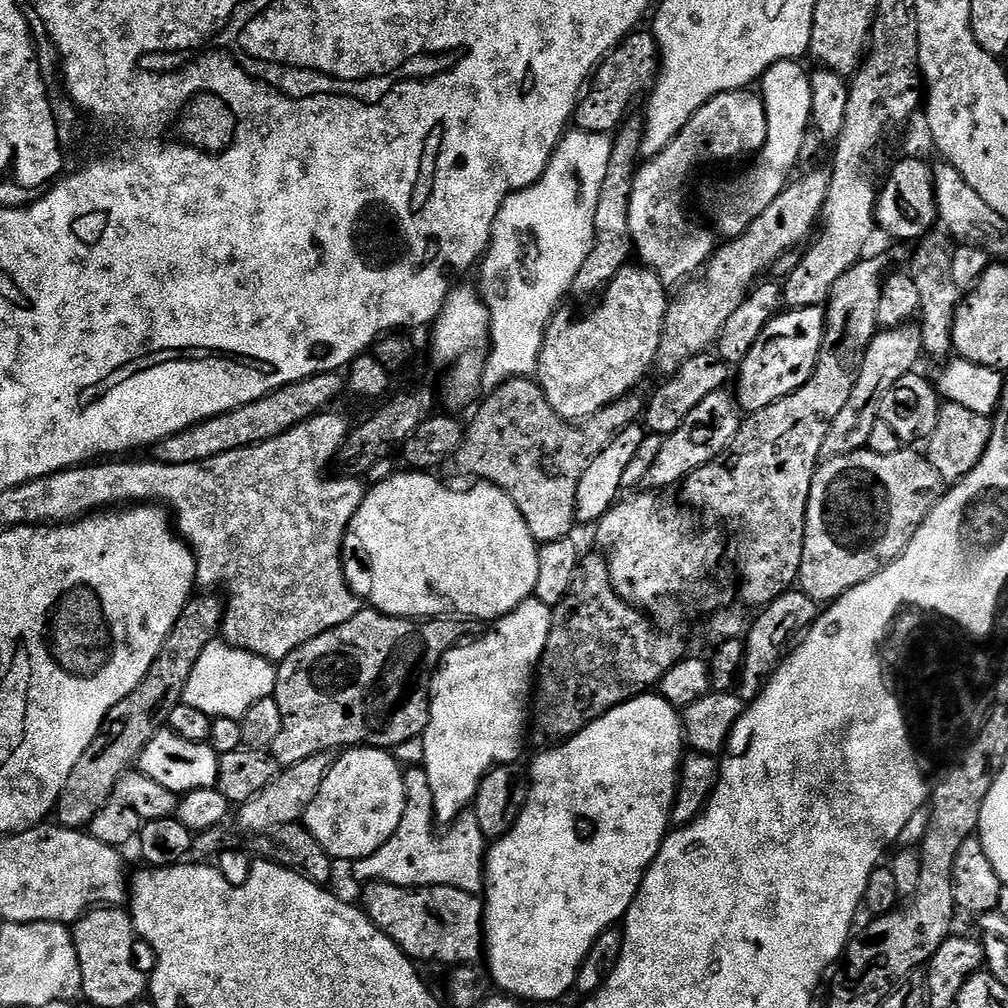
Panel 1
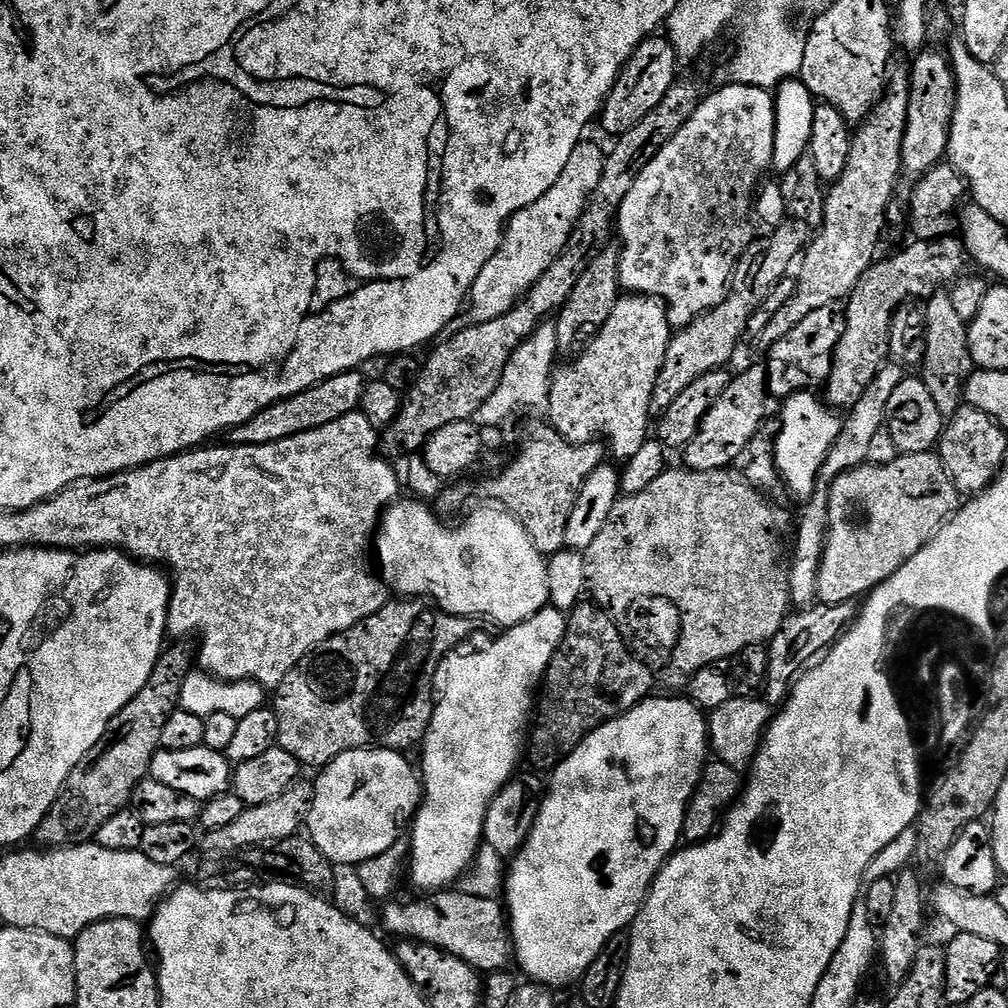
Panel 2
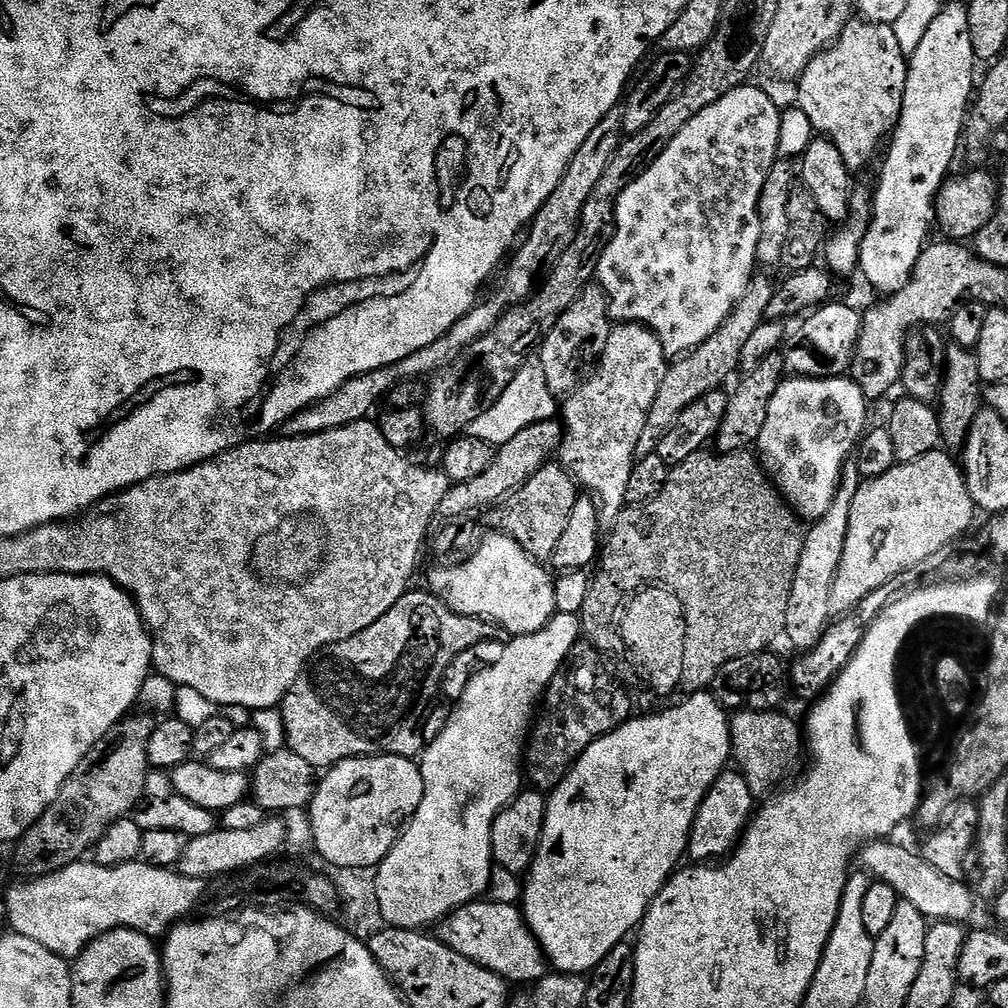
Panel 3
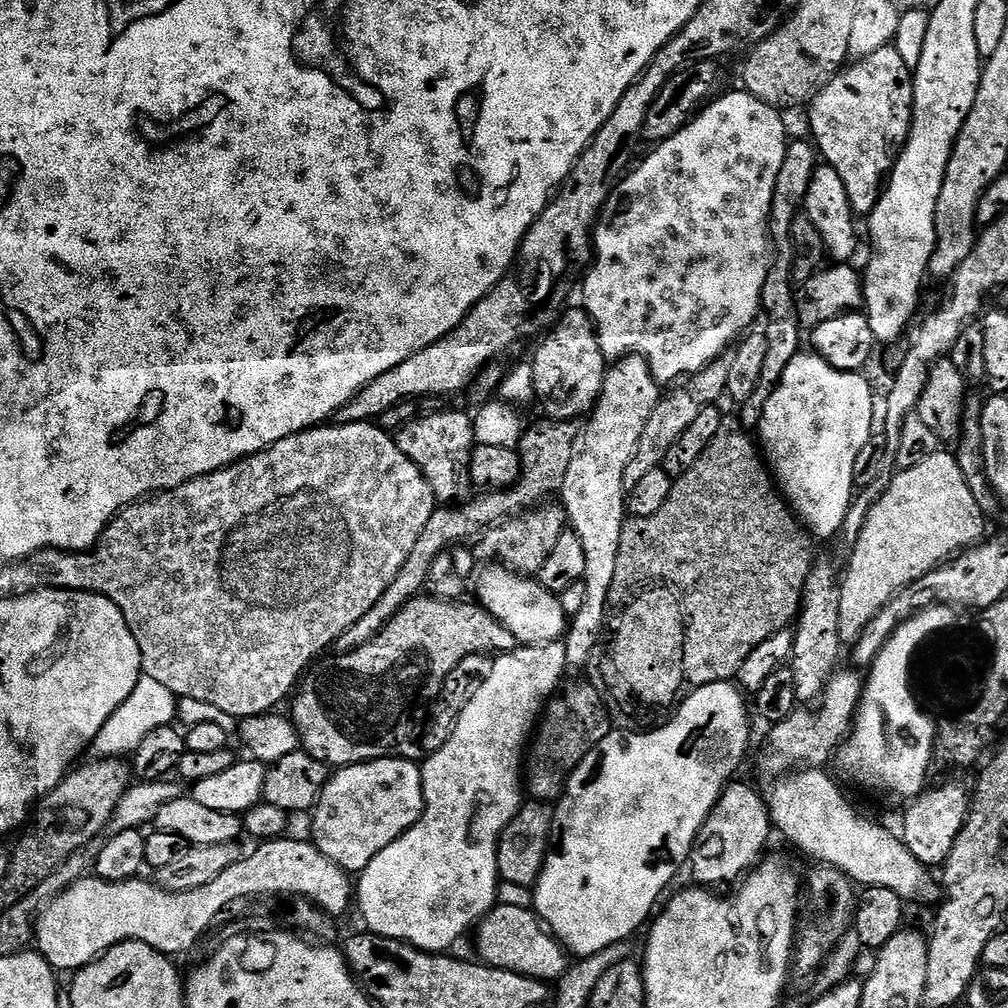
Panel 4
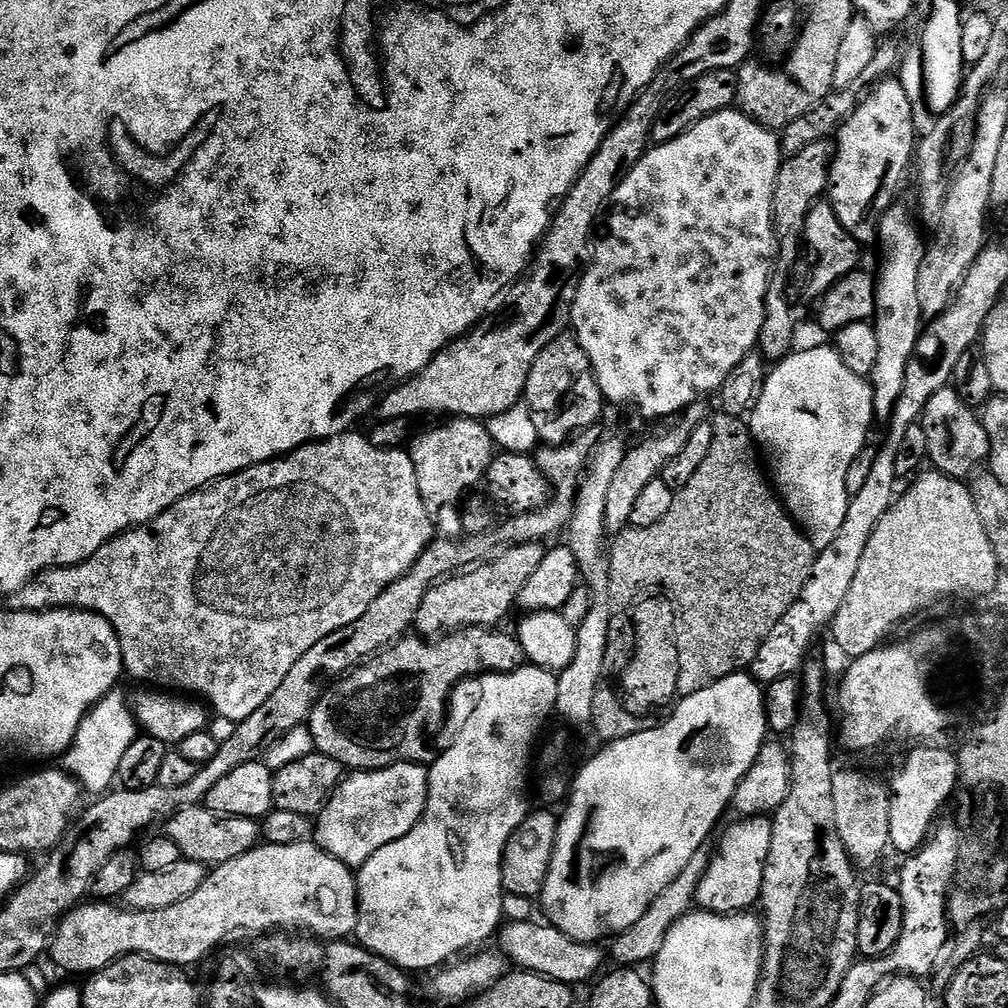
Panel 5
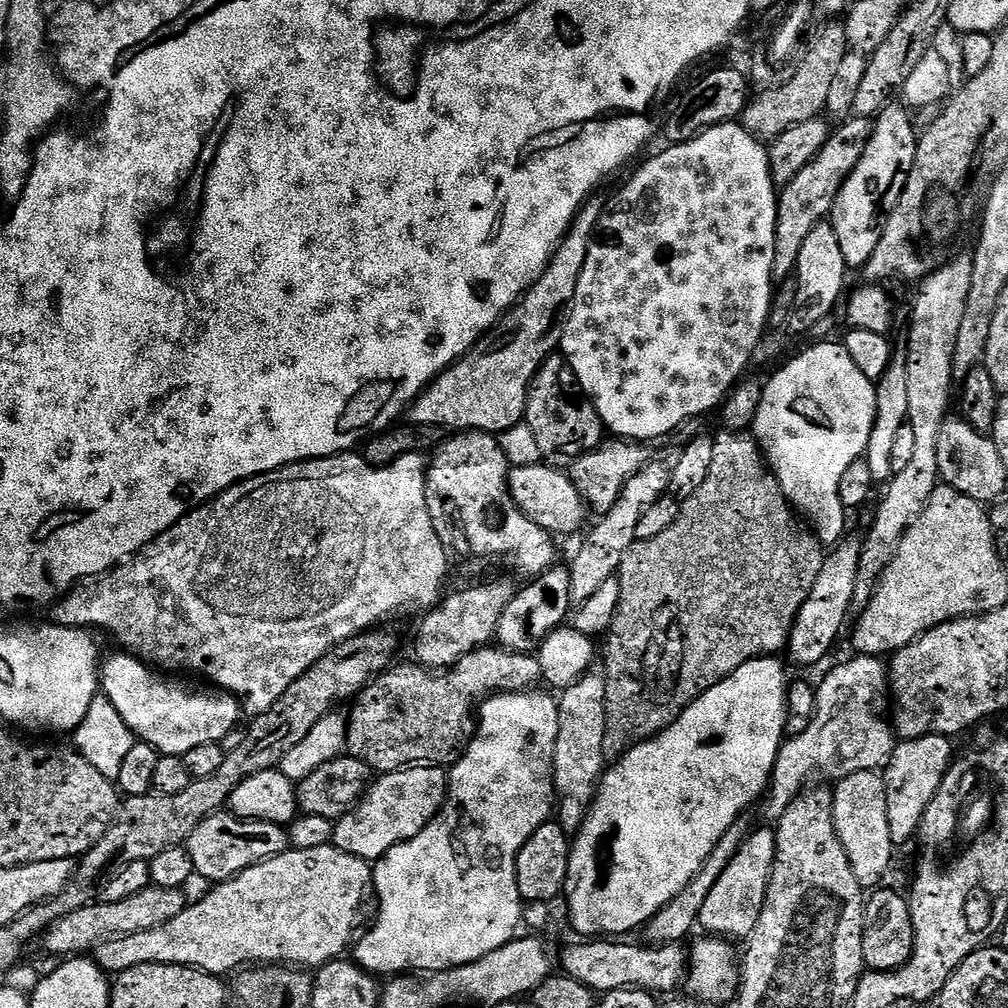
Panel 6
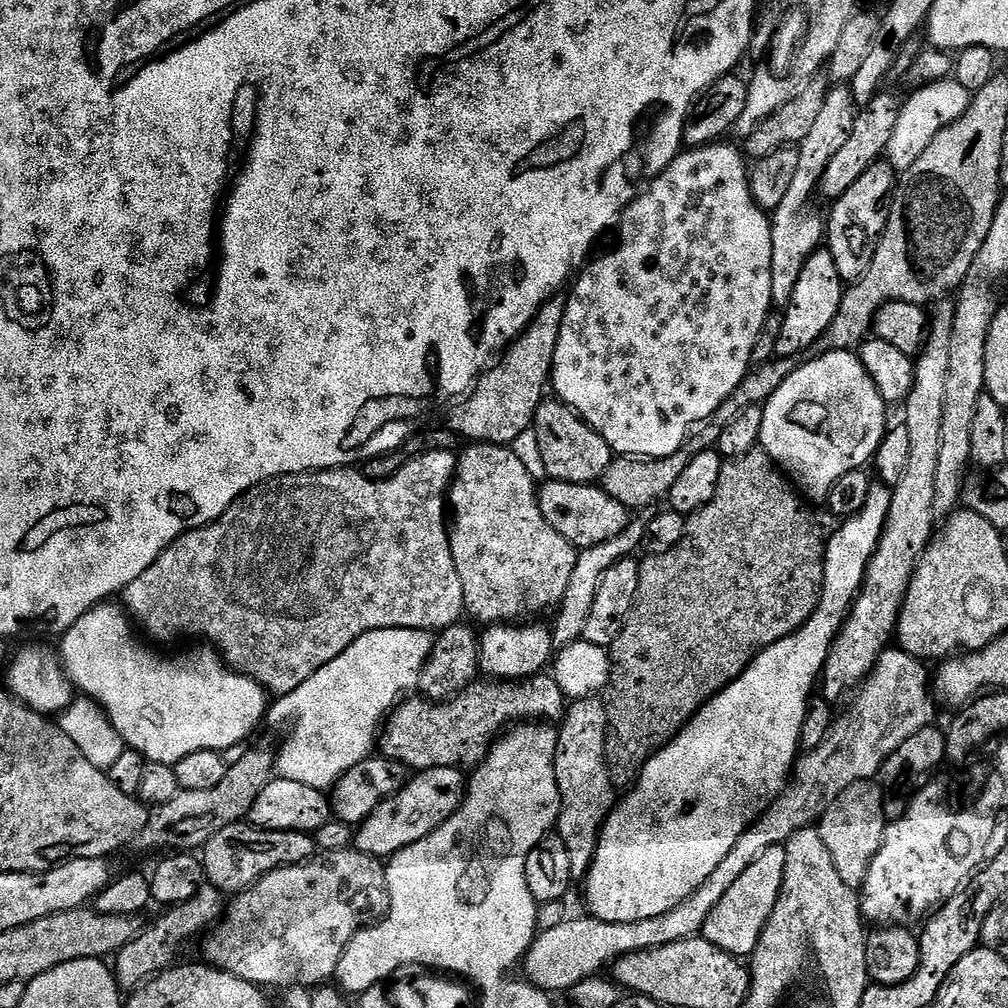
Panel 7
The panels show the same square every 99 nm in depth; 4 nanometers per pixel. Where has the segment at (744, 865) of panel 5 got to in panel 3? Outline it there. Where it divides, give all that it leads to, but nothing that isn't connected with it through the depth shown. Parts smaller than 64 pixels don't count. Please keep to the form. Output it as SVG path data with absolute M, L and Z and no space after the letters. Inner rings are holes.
M721 772L698 806L698 814L694 818L692 833L688 839L687 859L692 862L720 862L731 856L740 837L744 835L757 804L757 797L753 796L743 772Z

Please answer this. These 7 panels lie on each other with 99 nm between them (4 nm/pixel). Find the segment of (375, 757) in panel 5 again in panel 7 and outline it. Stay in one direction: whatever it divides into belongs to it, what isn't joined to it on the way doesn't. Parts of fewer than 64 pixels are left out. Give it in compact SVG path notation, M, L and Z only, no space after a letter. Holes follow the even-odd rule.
M548 674L528 676L525 680L476 683L469 683L443 702L419 698L397 703L388 713L379 733L379 755L403 764L409 770L468 770L484 759L498 733L513 722L556 722L566 711L564 692Z

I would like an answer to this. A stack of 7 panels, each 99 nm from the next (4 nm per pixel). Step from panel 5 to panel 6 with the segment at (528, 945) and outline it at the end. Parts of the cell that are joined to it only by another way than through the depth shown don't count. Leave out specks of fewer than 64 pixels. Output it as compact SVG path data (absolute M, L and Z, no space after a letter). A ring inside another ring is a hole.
M592 938L589 939L587 942L580 942L584 944L572 944L569 946L568 949L565 950L561 956L558 956L558 960L564 963L563 971L567 973L567 975L573 976L578 982L582 982L587 988L592 989L593 992L597 994L603 994L609 992L610 990L622 990L623 988L640 988L644 992L651 992L653 994L661 994L660 992L672 992L675 990L676 987L683 985L686 980L686 973L688 970L688 965L690 963L690 956L687 951L683 952L683 947L680 944L662 944L659 946L643 946L644 948L639 948L636 944L620 944L624 943L621 942L619 939L616 938Z

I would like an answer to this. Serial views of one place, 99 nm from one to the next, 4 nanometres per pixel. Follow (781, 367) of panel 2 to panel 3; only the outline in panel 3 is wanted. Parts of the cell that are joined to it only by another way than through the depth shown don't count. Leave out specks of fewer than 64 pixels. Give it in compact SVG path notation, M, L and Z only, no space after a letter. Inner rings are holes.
M825 302L815 309L803 321L805 324L800 328L800 341L793 348L783 349L785 373L800 378L840 378L851 369L852 355L856 353L856 343L860 337L862 316L848 304L832 303Z

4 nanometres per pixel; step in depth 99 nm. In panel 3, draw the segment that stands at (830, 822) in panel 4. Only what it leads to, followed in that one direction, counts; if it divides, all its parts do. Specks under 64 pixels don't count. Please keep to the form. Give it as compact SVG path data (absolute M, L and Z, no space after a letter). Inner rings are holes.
M745 707L731 717L732 760L735 767L744 773L753 796L767 798L773 795L779 780L787 781L792 771L800 764L802 756L802 728L783 711L759 712ZM887 839L871 841L861 847L858 853L858 864L869 876L881 884L894 886L901 900L910 902L932 922L947 922L950 924L971 925L970 922L979 914L976 905L978 896L975 891L967 888L964 880L955 880L939 870L934 870L930 862L919 851L911 852L900 844L888 844Z

